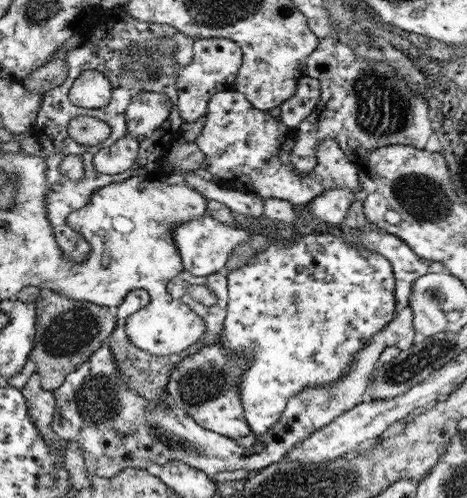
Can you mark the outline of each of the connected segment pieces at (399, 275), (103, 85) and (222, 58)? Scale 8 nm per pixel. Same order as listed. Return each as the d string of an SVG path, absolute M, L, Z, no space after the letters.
M378 227L372 228L372 230L366 230L366 232L360 232L360 234L346 234L346 232L342 233L337 230L337 234L340 235L343 240L349 240L349 242L353 242L353 244L361 244L363 248L373 250L374 252L385 256L390 261L395 276L395 308L397 310L402 310L409 306L411 286L417 278L430 273L448 272L441 262L434 262L433 260L422 258L401 238L398 238L395 234L388 234L385 230L379 229Z
M100 71L81 72L68 93L69 101L80 108L104 108L110 102L112 84Z
M202 37L193 41L192 62L177 70L177 108L183 121L181 126L206 115L208 102L213 94L236 88L235 80L242 59L240 45L230 39Z

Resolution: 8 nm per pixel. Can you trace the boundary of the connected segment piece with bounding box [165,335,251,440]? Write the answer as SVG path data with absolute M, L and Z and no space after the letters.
M220 335L220 341L200 348L192 356L186 356L169 376L165 399L168 405L184 408L189 418L201 428L236 440L240 436L250 435L251 429L246 422L239 393L239 379L243 372L226 353L228 350L224 348Z

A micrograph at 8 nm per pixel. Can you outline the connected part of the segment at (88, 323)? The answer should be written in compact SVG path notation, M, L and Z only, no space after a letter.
M42 290L42 300L38 302L38 308L36 308L36 335L29 357L29 360L38 365L35 375L40 378L41 387L50 392L55 391L64 382L68 374L86 363L108 341L116 326L115 312L110 307L68 299L66 296L60 295L60 292Z

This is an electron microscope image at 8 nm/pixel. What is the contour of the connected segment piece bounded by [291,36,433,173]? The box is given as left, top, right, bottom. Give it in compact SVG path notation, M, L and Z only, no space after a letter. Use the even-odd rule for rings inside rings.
M336 37L323 38L319 41L315 52L307 60L305 74L318 79L321 84L321 95L316 108L298 126L296 142L291 152L291 163L297 173L308 173L317 165L317 146L327 138L338 141L345 156L356 160L378 148L390 145L413 146L424 149L433 130L428 117L428 100L421 94L415 94L389 64L372 62L358 58L357 54Z

